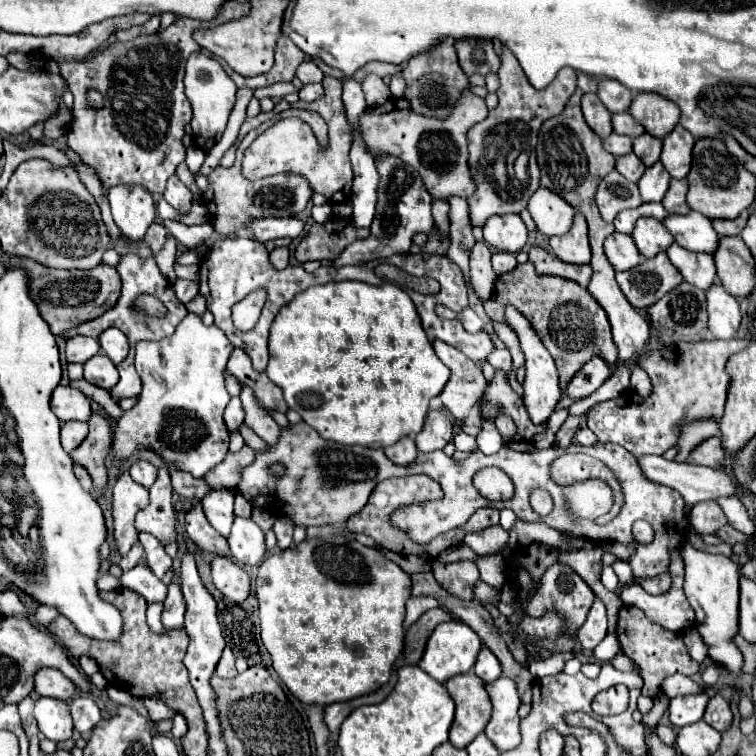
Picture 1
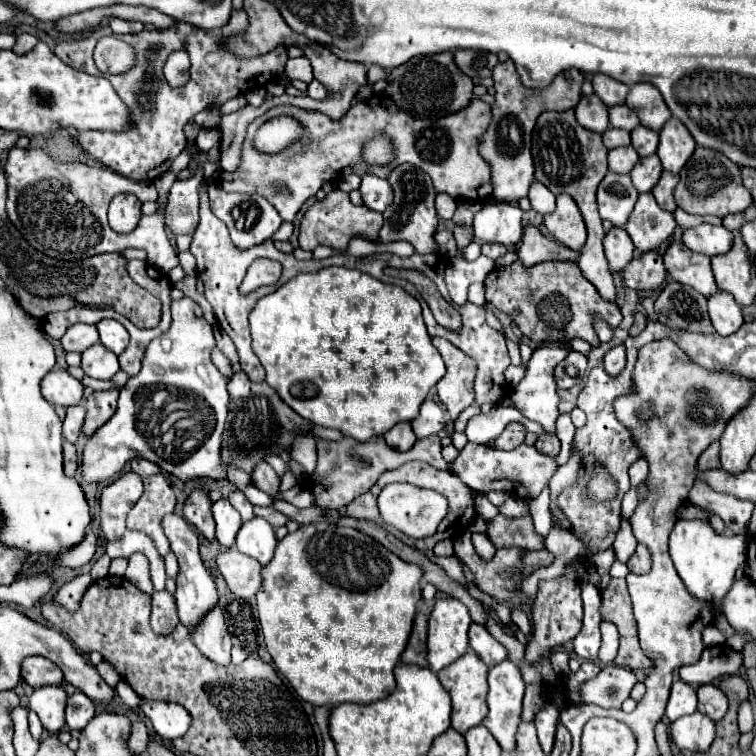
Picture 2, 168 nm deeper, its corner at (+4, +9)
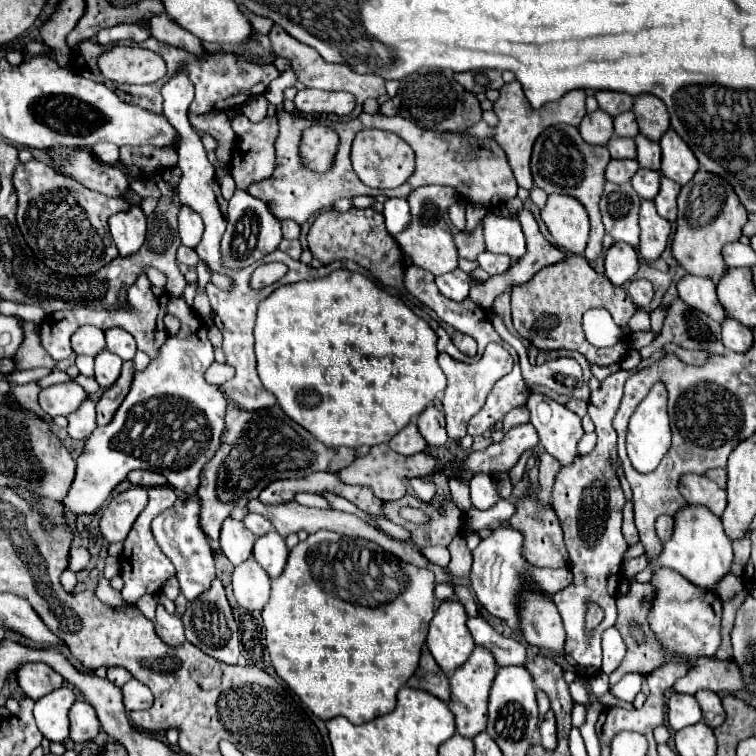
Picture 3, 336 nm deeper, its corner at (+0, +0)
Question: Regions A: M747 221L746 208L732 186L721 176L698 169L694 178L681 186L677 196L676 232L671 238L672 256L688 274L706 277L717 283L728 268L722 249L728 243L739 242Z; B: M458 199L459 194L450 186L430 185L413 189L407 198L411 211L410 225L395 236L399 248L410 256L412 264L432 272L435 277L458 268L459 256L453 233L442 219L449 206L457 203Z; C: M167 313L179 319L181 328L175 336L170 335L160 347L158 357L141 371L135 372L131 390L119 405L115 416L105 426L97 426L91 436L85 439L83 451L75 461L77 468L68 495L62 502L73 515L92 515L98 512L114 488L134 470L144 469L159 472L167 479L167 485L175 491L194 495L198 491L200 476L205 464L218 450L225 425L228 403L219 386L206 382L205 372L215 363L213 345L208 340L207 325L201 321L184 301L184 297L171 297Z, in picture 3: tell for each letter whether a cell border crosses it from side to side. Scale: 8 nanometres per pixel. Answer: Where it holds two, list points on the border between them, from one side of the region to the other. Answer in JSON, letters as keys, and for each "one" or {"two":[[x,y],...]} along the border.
{"A":"one","B":"one","C":"one"}

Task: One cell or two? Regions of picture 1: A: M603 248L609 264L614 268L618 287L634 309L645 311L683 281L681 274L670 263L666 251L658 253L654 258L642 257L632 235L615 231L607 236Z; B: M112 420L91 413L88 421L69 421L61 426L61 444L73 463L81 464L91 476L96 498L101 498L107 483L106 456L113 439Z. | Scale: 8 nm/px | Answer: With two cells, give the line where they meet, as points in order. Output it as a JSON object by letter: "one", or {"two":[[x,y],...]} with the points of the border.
{"A":{"two":[[642,257],[630,269],[615,271]]},"B":{"two":[[87,421],[88,430],[85,437],[69,455]]}}

